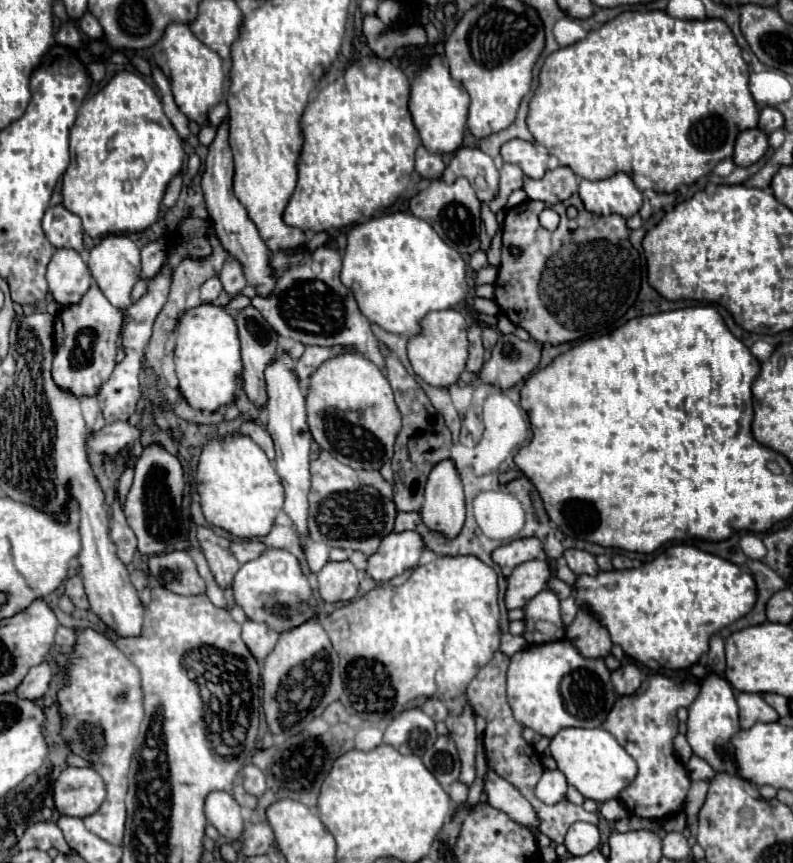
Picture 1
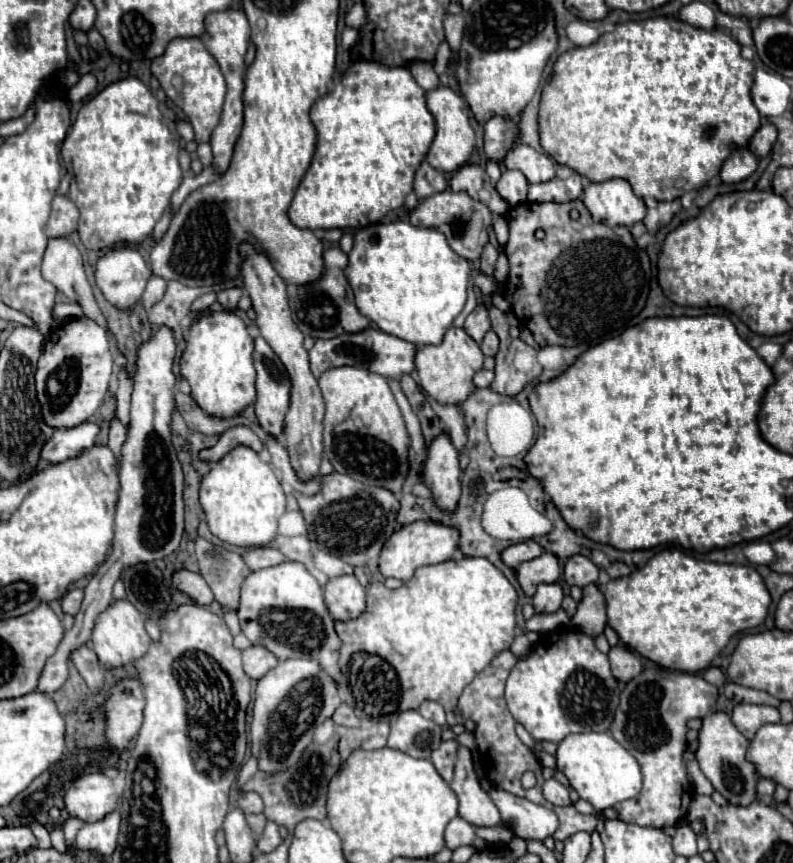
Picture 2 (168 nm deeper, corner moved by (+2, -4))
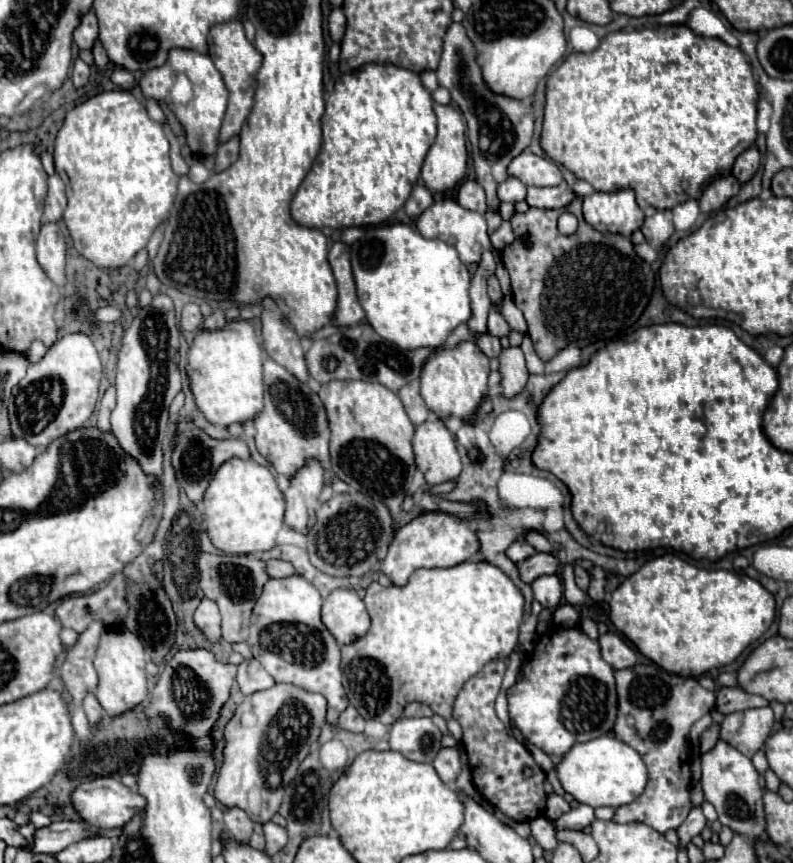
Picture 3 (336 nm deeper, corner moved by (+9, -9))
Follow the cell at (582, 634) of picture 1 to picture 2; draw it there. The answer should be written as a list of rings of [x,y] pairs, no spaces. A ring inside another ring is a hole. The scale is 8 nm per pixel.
[[[598,583],[586,585],[582,589],[582,601],[578,603],[578,611],[572,617],[572,627],[596,637],[604,631],[606,625],[606,601]]]

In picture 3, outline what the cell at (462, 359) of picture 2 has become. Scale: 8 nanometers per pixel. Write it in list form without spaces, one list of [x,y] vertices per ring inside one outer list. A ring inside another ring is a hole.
[[[473,340],[459,342],[455,348],[441,348],[433,352],[433,358],[425,362],[421,370],[421,396],[429,410],[441,418],[451,414],[471,420],[479,404],[483,402],[483,394],[487,390],[489,376],[489,358],[477,348]]]

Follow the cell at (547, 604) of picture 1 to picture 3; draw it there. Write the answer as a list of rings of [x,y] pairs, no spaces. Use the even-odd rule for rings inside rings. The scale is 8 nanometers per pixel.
[[[555,574],[553,576],[541,576],[541,578],[537,578],[531,584],[531,588],[533,588],[535,600],[543,608],[547,608],[547,610],[557,608],[559,602],[561,602],[561,598],[563,598],[563,584],[561,584],[561,578],[555,576]]]

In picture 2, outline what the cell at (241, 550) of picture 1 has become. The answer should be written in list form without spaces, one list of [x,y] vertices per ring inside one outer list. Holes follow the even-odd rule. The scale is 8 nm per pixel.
[[[272,547],[250,549],[250,551],[246,551],[242,557],[244,557],[246,565],[248,565],[252,571],[266,569],[266,567],[274,567],[274,565],[280,565],[280,563],[286,561],[286,557],[284,557],[278,549],[272,549]]]

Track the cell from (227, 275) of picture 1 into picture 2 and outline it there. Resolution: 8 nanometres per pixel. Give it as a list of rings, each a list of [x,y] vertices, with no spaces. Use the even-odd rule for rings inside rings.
[[[232,287],[232,289],[226,289],[226,291],[218,293],[220,305],[228,311],[236,311],[236,305],[238,305],[240,297],[242,297],[242,289],[238,289],[238,287]]]

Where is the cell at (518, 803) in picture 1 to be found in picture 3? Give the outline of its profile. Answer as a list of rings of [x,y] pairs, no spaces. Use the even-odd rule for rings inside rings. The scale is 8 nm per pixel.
[[[579,804],[577,808],[571,808],[567,814],[559,816],[557,820],[551,820],[551,824],[555,826],[555,830],[583,830],[591,826],[593,820],[595,820],[593,808]]]

